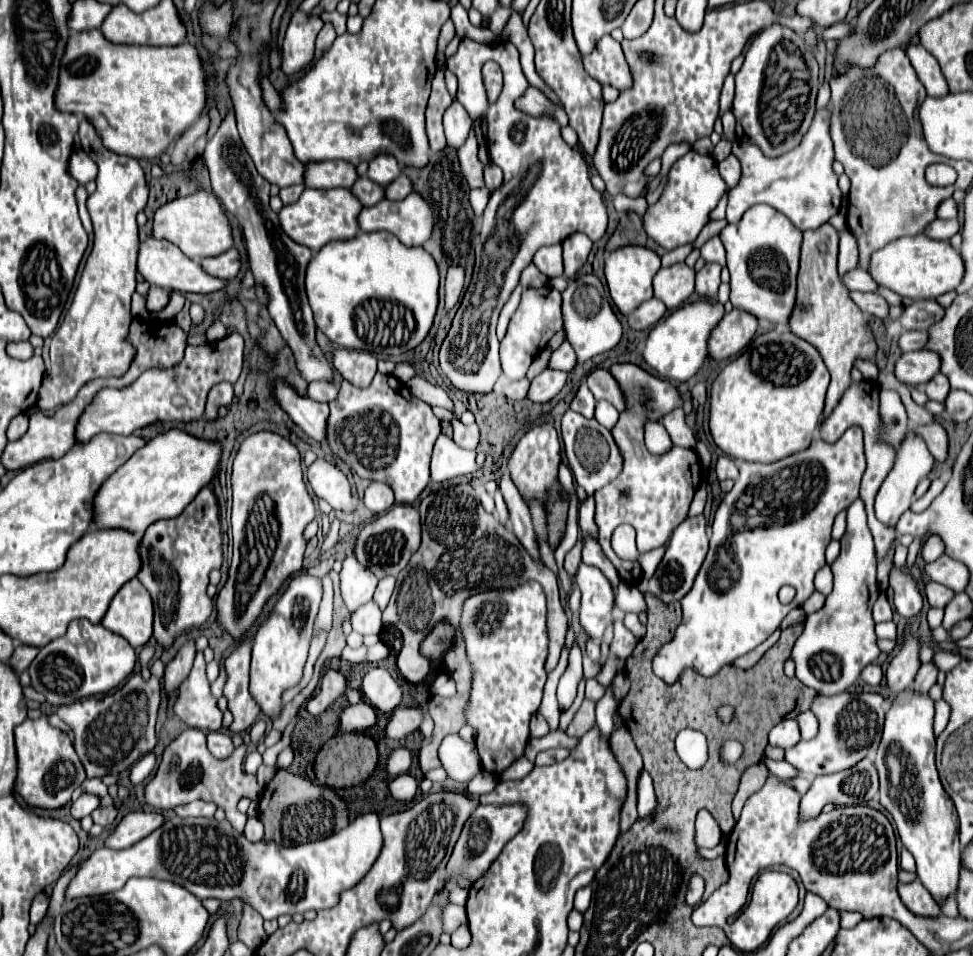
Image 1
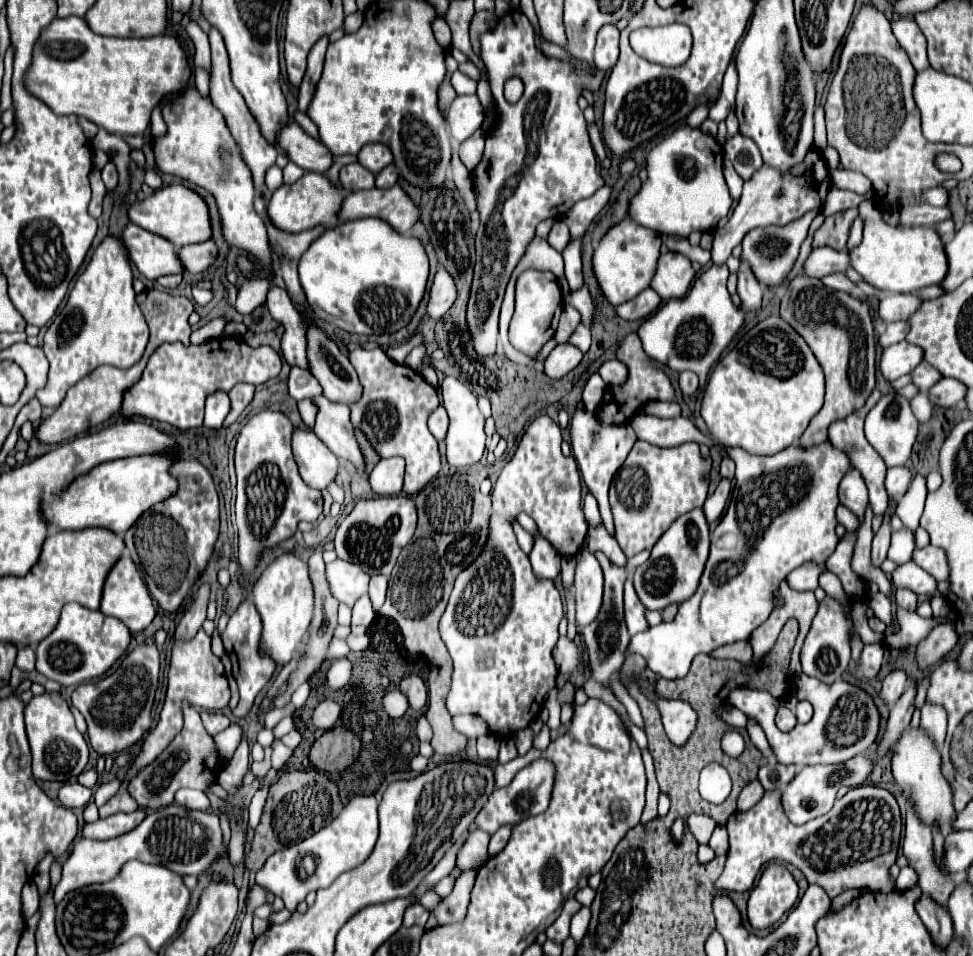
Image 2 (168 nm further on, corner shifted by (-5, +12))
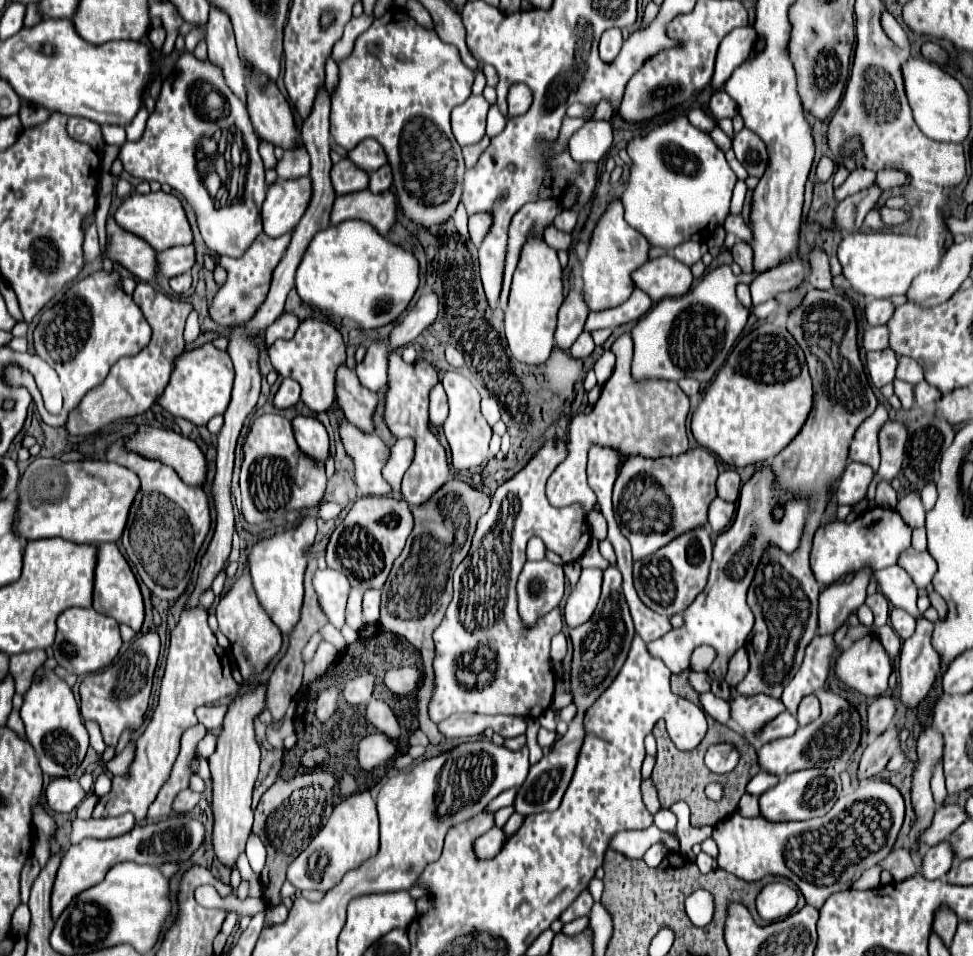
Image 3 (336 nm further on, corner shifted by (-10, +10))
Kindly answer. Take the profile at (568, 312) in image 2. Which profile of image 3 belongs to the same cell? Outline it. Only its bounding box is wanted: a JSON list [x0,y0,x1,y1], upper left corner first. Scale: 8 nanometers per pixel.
[586,289,652,331]

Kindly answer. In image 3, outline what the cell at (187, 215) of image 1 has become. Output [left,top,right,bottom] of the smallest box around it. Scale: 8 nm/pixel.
[116,193,192,251]

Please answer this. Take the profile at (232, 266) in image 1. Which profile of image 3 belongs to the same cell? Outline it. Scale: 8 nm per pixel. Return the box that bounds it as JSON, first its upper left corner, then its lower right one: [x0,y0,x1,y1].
[156,247,194,277]

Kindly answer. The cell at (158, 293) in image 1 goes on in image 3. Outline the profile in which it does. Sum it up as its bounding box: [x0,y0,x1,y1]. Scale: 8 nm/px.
[170,273,192,293]

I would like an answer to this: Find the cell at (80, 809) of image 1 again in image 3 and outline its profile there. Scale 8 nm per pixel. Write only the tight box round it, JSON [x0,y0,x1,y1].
[44,777,86,813]

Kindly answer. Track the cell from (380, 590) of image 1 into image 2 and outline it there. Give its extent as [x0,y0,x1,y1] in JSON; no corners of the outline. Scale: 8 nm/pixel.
[369,575,389,611]

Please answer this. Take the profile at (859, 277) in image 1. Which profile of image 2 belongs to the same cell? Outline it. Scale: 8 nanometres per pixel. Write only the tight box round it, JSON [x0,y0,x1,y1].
[803,247,851,277]

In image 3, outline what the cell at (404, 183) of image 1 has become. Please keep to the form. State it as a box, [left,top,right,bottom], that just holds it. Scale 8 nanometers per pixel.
[368,165,392,193]

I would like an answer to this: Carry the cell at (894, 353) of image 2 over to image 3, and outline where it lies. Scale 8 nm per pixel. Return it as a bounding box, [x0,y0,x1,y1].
[866,349,896,387]

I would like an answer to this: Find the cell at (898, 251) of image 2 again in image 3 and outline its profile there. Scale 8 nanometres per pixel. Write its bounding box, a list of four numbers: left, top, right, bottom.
[838,231,942,299]

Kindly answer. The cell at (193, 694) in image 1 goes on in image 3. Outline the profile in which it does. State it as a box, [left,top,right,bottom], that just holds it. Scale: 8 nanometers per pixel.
[92,607,238,825]

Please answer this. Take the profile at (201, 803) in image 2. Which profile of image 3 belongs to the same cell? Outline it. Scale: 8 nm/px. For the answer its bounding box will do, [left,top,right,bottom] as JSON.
[172,789,200,813]

